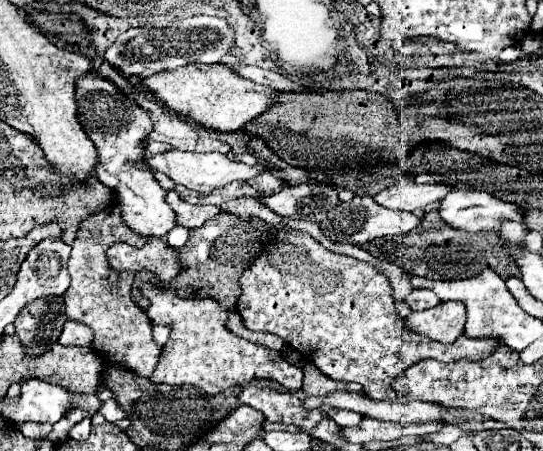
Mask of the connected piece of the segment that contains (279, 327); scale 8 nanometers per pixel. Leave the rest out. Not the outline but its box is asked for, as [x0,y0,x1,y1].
[238,223,502,399]

